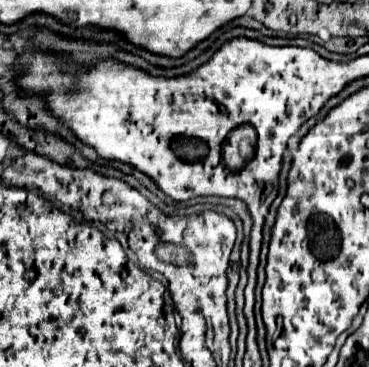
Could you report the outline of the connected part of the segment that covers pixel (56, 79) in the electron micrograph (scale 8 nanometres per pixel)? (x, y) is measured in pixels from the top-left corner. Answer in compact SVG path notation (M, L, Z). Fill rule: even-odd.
M234 38L226 42L208 64L180 78L156 78L144 74L142 70L112 60L100 60L92 68L68 68L68 72L62 72L62 68L56 64L56 58L58 56L50 52L24 52L22 60L26 64L26 70L18 78L18 86L26 94L46 92L44 100L48 110L66 124L70 124L76 136L84 144L96 148L96 152L102 158L114 158L132 164L140 172L148 174L160 186L160 190L174 200L190 200L196 196L224 196L240 198L246 204L250 204L248 210L252 214L254 226L250 238L246 298L248 304L254 304L256 300L252 298L252 294L258 282L256 268L260 264L262 228L268 216L268 206L278 196L278 176L282 168L282 156L288 146L288 138L306 120L316 118L322 106L328 102L328 98L340 94L352 82L352 66L348 66L348 62L336 62L336 66L320 66L324 58L310 48L268 46L264 42L248 38ZM240 124L252 124L256 128L258 144L254 158L242 170L234 172L226 168L226 164L222 162L222 144L226 136ZM176 138L180 138L180 144L184 144L184 154L180 152L180 156L174 152Z

